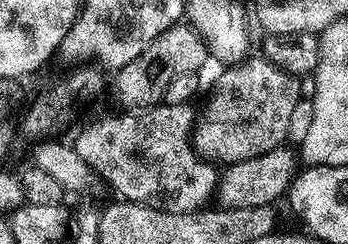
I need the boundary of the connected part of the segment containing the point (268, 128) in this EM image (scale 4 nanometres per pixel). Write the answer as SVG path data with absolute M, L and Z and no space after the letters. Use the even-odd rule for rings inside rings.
M248 57L242 63L228 66L220 71L223 72L220 73L219 80L211 91L211 100L197 119L193 141L195 150L208 161L214 161L219 165L230 165L267 153L274 147L284 146L288 138L289 117L293 117L293 109L297 109L297 101L301 97L300 80L262 57L256 59Z

